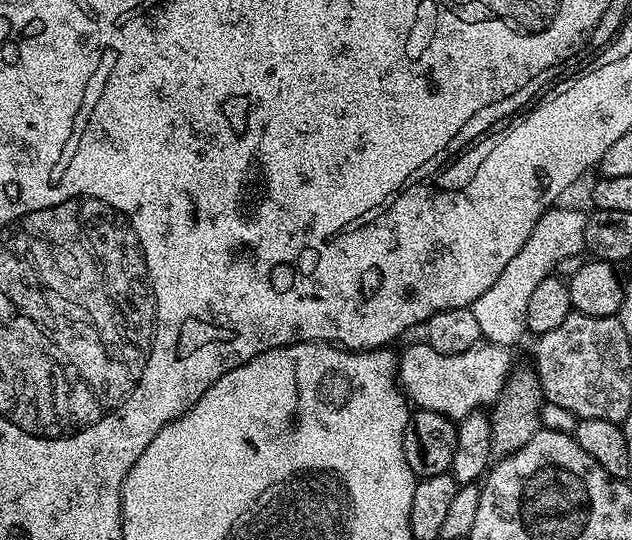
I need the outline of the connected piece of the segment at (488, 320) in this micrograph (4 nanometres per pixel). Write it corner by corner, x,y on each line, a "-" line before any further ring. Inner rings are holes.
553,207
538,219
534,231
530,231
530,239
522,243
522,251
510,259
510,264
502,270
502,275
485,291
478,295
470,306
474,320
478,322
478,331
488,329
483,340
488,343
513,343
526,333
526,311
530,303
530,295
534,295
538,283
542,279
553,276
563,261
576,257
585,252
586,223
588,213
580,209
560,209

